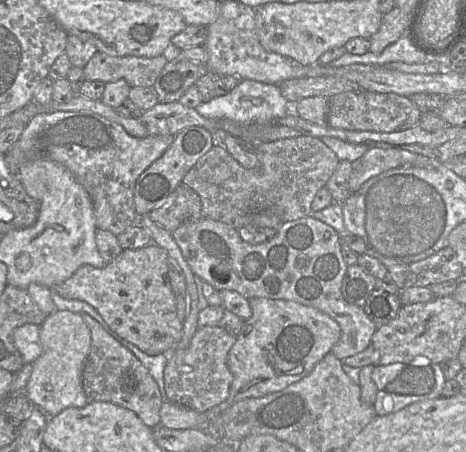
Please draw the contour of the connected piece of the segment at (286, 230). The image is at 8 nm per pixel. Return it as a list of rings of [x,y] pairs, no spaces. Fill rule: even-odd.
[[[310,216],[300,218],[298,220],[294,220],[290,222],[285,222],[281,224],[281,226],[278,228],[277,234],[271,240],[268,240],[258,245],[252,245],[242,240],[242,238],[239,235],[238,229],[235,229],[232,226],[220,221],[200,218],[198,220],[185,223],[181,225],[180,227],[178,227],[176,230],[172,232],[172,237],[177,243],[177,245],[179,246],[183,257],[187,261],[193,273],[197,275],[202,281],[209,283],[212,287],[214,287],[215,289],[219,291],[222,291],[222,290],[236,291],[239,294],[241,294],[243,297],[247,298],[248,300],[255,297],[265,297],[269,299],[283,299],[283,300],[295,301],[300,304],[316,308],[320,310],[321,312],[329,315],[332,319],[334,319],[339,324],[341,328],[340,339],[333,346],[331,350],[331,352],[341,361],[343,361],[349,356],[353,356],[359,352],[364,351],[371,344],[372,336],[377,330],[377,326],[366,315],[363,307],[350,304],[346,302],[342,297],[342,293],[341,293],[342,281],[348,266],[346,265],[341,252],[341,239],[340,239],[341,236],[328,224]]]

